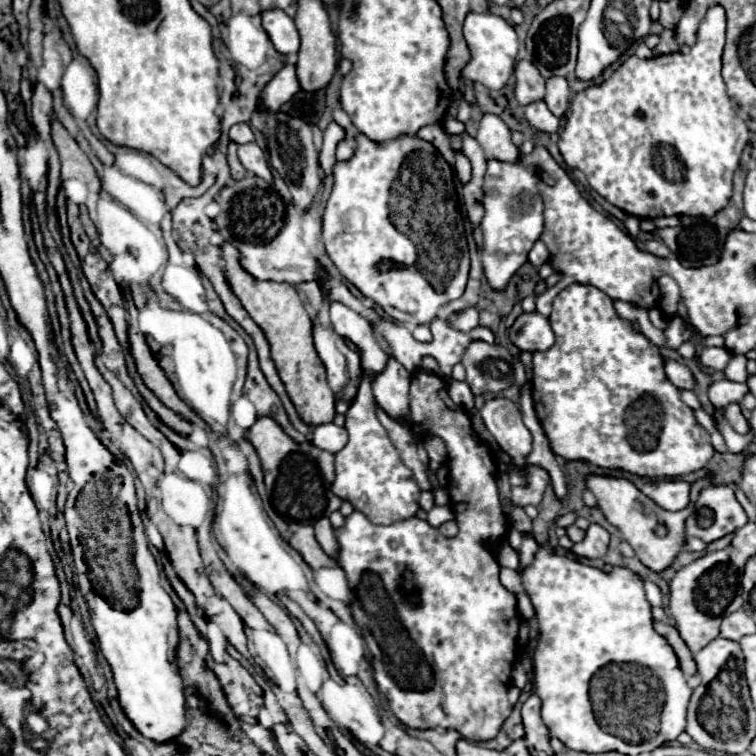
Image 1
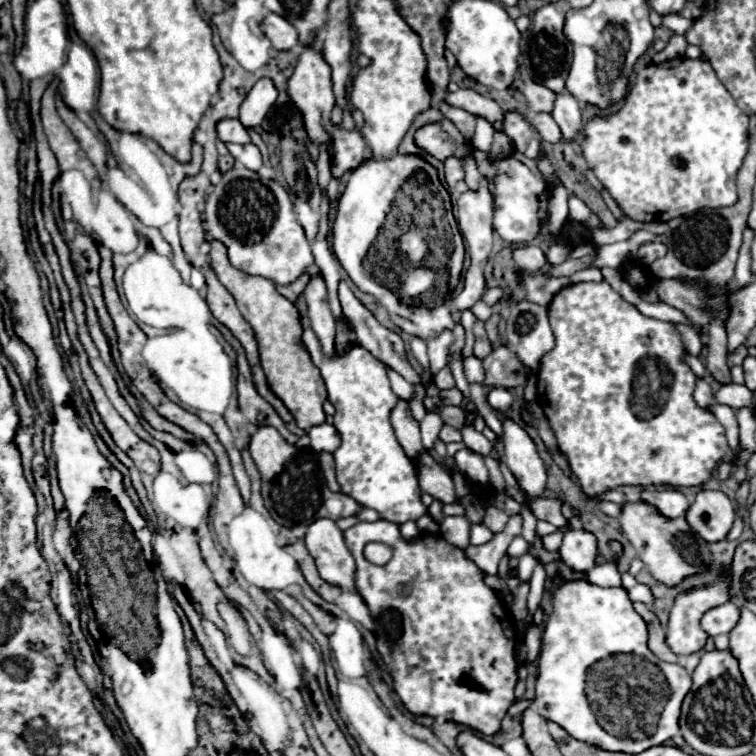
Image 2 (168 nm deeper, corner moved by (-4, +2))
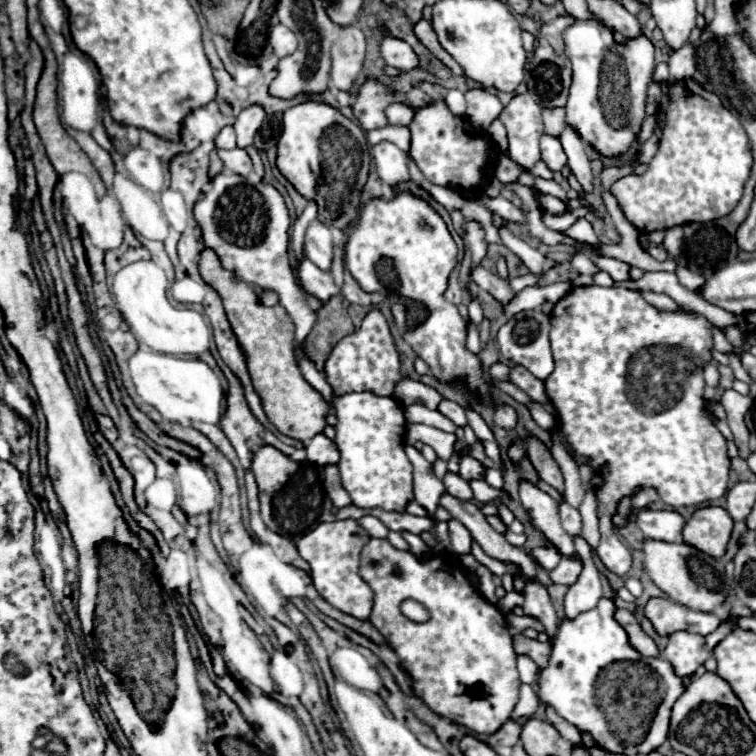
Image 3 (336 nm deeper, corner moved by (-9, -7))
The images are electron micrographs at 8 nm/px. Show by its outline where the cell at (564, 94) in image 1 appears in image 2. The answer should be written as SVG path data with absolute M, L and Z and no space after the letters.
M562 93L556 97L556 105L552 111L554 121L560 125L562 131L562 141L572 143L578 131L582 129L582 115L580 115L580 105L570 93Z

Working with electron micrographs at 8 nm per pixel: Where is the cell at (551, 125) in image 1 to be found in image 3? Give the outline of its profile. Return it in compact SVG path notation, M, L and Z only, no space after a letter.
M549 134L541 136L541 156L553 172L561 170L567 164L567 156L565 156L565 150L563 150L559 138L549 136Z

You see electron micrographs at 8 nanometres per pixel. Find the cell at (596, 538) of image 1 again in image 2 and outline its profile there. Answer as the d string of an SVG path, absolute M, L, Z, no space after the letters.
M584 529L564 533L564 541L558 549L562 563L572 571L588 571L596 559L596 537Z

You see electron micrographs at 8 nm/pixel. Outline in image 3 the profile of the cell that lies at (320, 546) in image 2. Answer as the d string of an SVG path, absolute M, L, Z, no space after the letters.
M355 520L323 522L313 532L297 540L296 546L301 558L311 566L311 578L317 592L335 608L351 614L359 620L367 620L373 608L373 592L359 576L359 552L369 536L359 528Z

